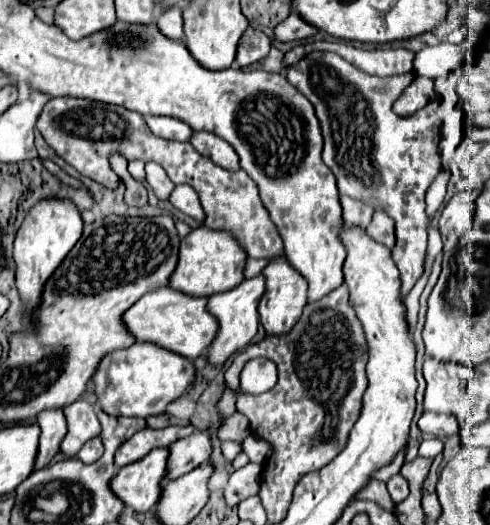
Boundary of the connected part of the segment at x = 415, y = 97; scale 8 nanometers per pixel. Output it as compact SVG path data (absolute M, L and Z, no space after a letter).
M414 76L410 86L394 102L394 112L400 116L410 116L430 102L434 94L434 80L426 76Z

